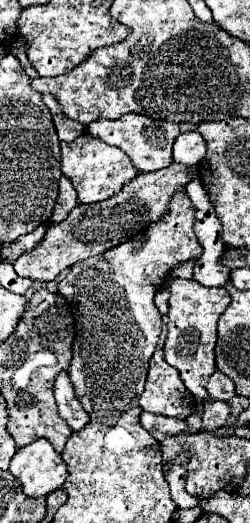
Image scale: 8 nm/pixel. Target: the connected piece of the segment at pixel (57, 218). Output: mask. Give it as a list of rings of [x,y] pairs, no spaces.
[[[62,177],[60,179],[60,195],[58,195],[58,201],[56,201],[56,207],[54,207],[54,213],[52,213],[52,223],[60,223],[68,217],[68,213],[78,205],[76,201],[76,191],[70,183],[70,179]]]

